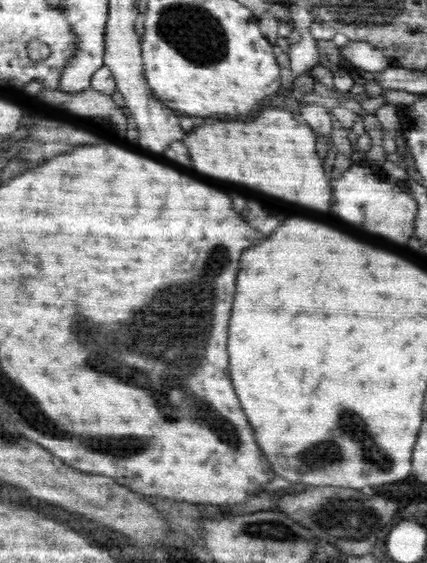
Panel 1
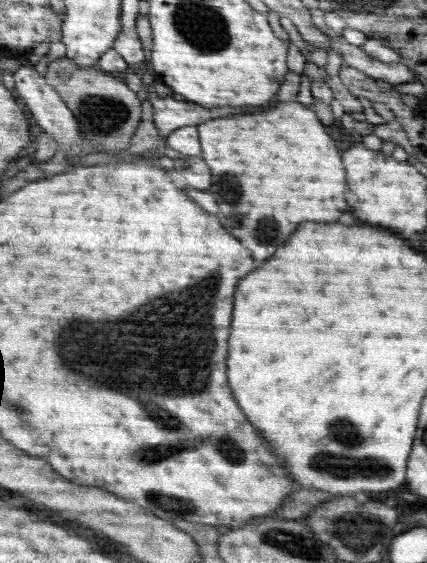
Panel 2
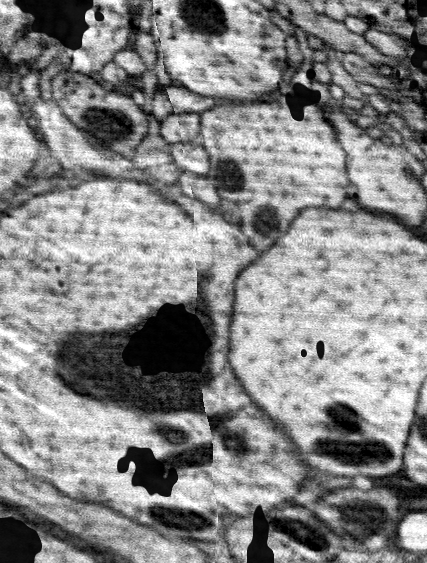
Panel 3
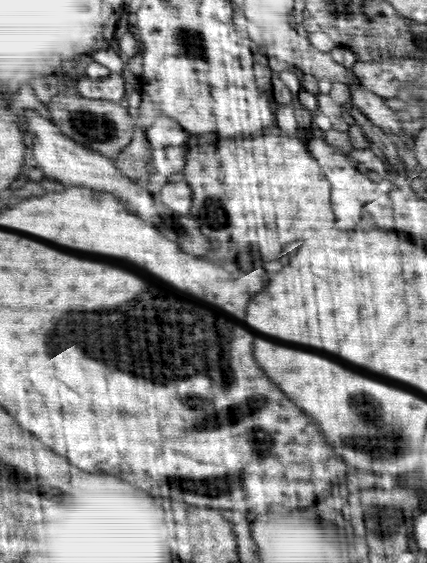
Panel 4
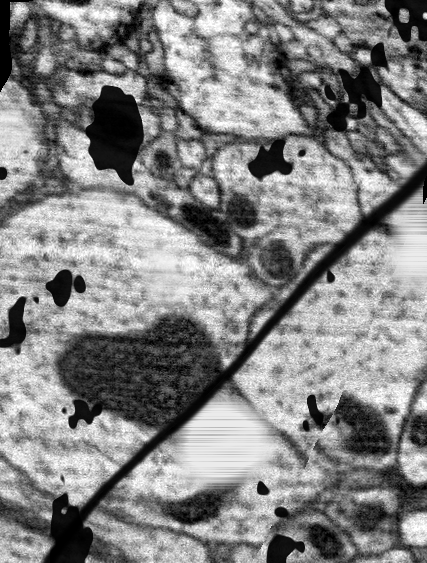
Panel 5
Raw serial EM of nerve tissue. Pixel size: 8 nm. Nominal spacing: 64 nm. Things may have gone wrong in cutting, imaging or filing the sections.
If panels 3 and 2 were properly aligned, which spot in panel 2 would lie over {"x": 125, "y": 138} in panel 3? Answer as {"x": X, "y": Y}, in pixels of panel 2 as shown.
{"x": 123, "y": 124}

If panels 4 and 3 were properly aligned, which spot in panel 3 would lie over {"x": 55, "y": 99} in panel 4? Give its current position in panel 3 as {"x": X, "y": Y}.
{"x": 73, "y": 96}

